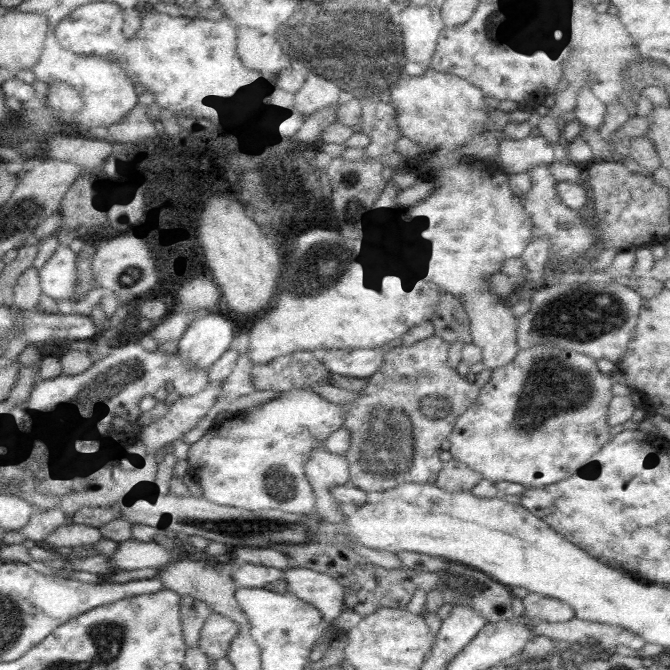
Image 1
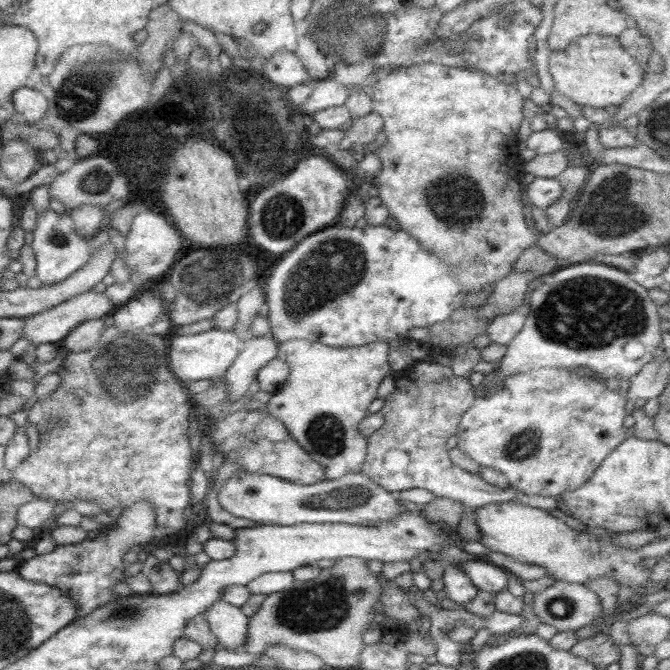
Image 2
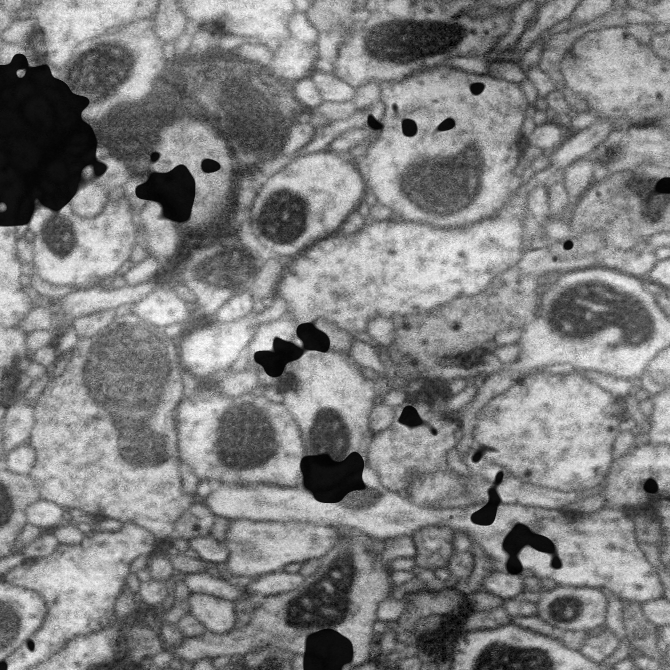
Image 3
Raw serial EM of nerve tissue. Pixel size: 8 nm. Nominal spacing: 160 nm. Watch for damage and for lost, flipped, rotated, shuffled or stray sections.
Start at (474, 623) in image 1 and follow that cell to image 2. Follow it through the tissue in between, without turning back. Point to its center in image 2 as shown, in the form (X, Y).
(457, 589)

